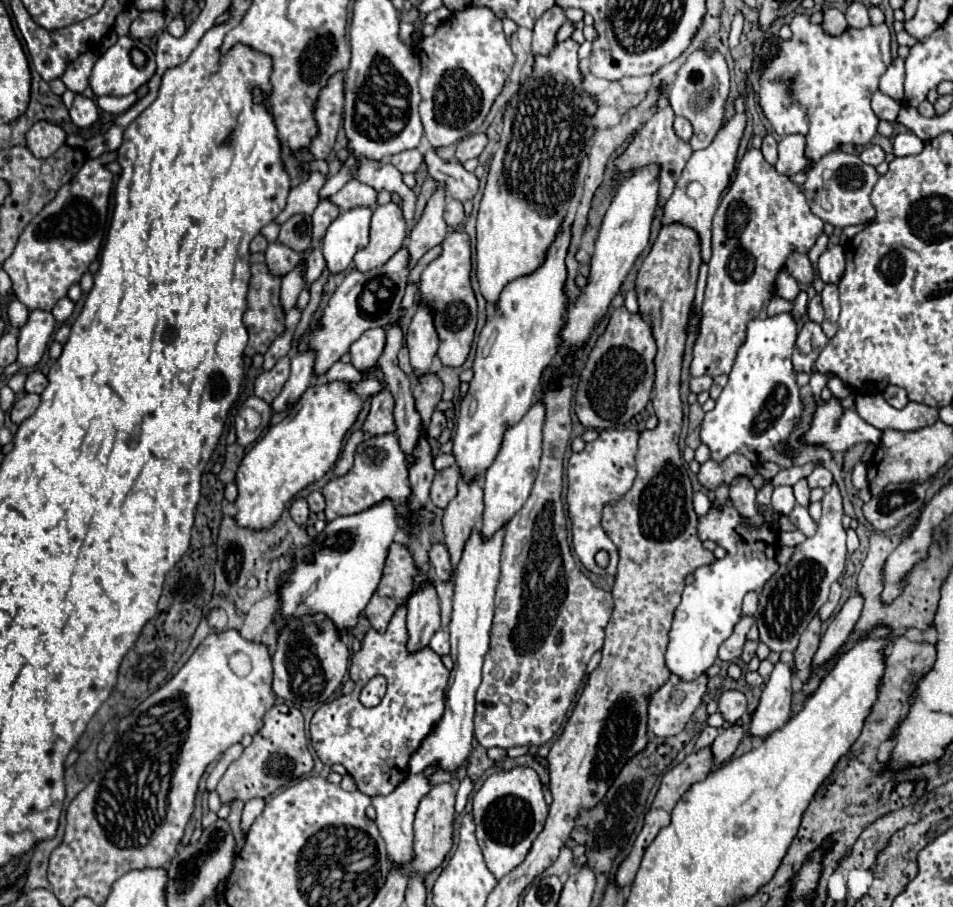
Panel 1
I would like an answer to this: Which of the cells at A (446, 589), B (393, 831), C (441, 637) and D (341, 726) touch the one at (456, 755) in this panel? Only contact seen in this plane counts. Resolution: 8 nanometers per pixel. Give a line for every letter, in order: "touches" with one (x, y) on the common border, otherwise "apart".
A: touches (452, 603)
B: touches (427, 767)
C: touches (449, 640)
D: touches (434, 726)

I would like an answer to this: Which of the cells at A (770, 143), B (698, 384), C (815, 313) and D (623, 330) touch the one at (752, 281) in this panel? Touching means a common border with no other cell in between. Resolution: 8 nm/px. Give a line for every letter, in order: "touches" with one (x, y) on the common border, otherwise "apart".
A: touches (764, 158)
B: touches (703, 375)
C: apart
D: apart

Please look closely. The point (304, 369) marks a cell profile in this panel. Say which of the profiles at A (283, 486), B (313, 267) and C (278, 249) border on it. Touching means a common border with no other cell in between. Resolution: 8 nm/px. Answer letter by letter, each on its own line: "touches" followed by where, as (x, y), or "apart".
A: touches (300, 396)
B: apart
C: apart

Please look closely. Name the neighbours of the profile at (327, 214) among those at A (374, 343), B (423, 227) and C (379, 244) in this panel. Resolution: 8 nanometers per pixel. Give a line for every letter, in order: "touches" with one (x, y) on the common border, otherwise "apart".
A: apart
B: apart
C: apart

